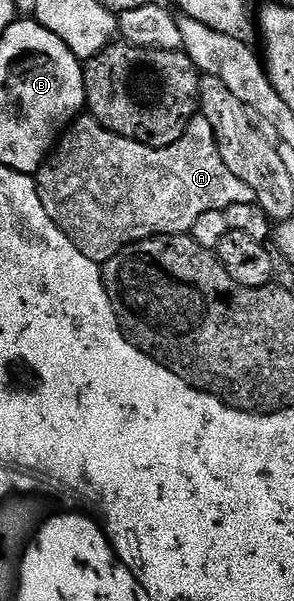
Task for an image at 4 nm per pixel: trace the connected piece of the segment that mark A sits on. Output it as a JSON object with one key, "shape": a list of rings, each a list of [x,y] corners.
{"shape":[[[88,114],[82,115],[74,120],[68,131],[62,135],[51,159],[42,167],[40,172],[36,173],[35,179],[41,201],[45,207],[45,216],[57,223],[54,224],[56,231],[65,234],[70,245],[76,248],[80,255],[98,262],[115,258],[115,254],[119,254],[121,250],[137,240],[146,240],[152,236],[180,236],[192,233],[195,218],[199,218],[199,214],[203,214],[207,210],[224,210],[236,204],[257,203],[255,190],[251,190],[251,186],[247,186],[247,182],[239,182],[239,178],[235,178],[235,174],[231,174],[231,170],[227,170],[227,162],[223,162],[223,158],[219,154],[219,146],[215,134],[211,130],[211,122],[207,122],[207,118],[200,114],[194,116],[193,121],[189,123],[189,129],[183,134],[183,138],[179,142],[175,142],[170,148],[149,148],[146,144],[128,140],[111,130],[107,130],[98,120],[94,120]]]}

